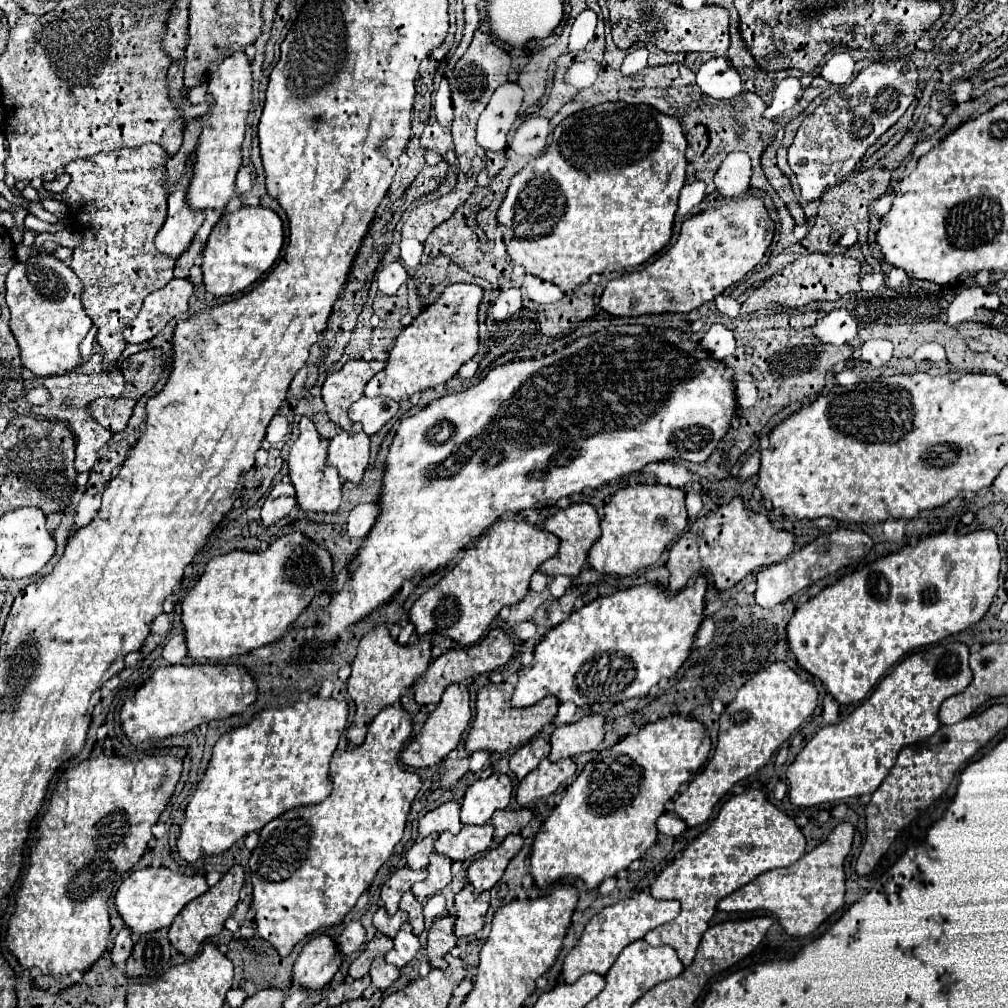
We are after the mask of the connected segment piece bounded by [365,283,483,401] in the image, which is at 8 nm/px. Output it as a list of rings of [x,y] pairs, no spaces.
[[[449,285],[449,289],[445,289],[433,305],[425,307],[421,315],[399,333],[385,369],[367,383],[365,395],[385,395],[401,401],[403,397],[411,397],[413,393],[447,383],[459,371],[459,367],[477,353],[477,309],[481,299],[483,289],[479,285]]]

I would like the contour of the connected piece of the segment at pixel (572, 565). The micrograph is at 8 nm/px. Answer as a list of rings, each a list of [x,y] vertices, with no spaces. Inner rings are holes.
[[[573,503],[567,509],[559,509],[553,517],[549,517],[543,525],[545,531],[553,533],[559,537],[559,551],[547,559],[545,563],[539,565],[539,571],[545,575],[567,575],[567,577],[577,577],[587,561],[587,553],[591,549],[591,545],[601,537],[601,527],[599,527],[599,517],[593,505],[589,503]]]

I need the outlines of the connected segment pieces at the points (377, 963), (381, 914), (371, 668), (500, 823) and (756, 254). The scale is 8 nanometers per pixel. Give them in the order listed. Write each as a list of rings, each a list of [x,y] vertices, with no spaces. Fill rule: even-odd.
[[[375,957],[375,961],[371,963],[369,975],[371,975],[371,985],[369,985],[369,989],[363,993],[363,997],[367,997],[367,999],[373,995],[375,989],[381,989],[381,991],[387,989],[387,987],[399,977],[399,969],[397,969],[395,965],[385,963],[383,957]]]
[[[383,907],[377,909],[377,913],[373,915],[373,925],[375,925],[375,929],[377,929],[379,933],[391,937],[391,939],[395,937],[395,933],[399,931],[399,927],[401,927],[405,921],[407,921],[407,913],[397,911],[393,917],[389,917]]]
[[[379,625],[375,631],[371,631],[361,639],[357,647],[357,657],[351,665],[353,673],[347,681],[347,691],[357,705],[355,719],[347,729],[347,739],[351,745],[363,743],[367,727],[373,721],[373,717],[381,709],[389,705],[397,705],[403,691],[411,687],[415,679],[419,679],[427,671],[429,663],[431,663],[431,641],[427,637],[419,639],[415,645],[399,645],[395,639],[391,639],[387,627]]]
[[[529,809],[495,811],[491,817],[491,823],[495,825],[495,835],[493,835],[495,843],[501,843],[509,833],[519,833],[529,821],[531,821]]]
[[[757,197],[721,199],[717,207],[685,219],[679,239],[653,263],[609,281],[599,307],[617,317],[689,313],[743,279],[763,259],[773,233],[775,223]]]

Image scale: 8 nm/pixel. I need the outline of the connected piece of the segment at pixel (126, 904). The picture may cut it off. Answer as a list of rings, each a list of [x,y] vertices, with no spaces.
[[[145,867],[145,869],[133,871],[121,883],[121,887],[115,895],[115,907],[121,915],[121,919],[125,921],[125,925],[131,929],[131,933],[145,935],[145,933],[153,933],[157,929],[169,927],[173,923],[173,919],[179,915],[179,911],[189,901],[203,895],[207,889],[209,889],[209,885],[203,875],[187,877],[187,875],[173,873],[165,867]]]

